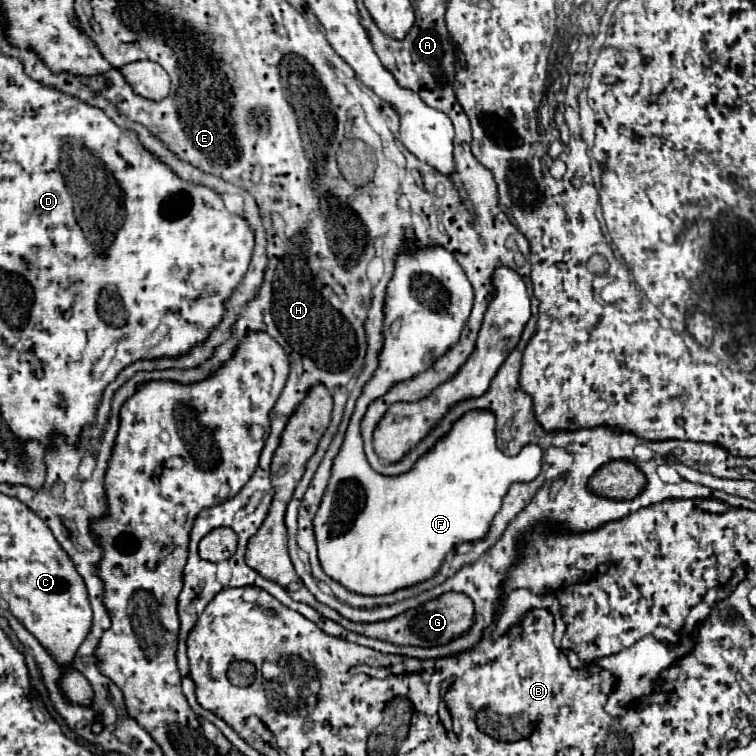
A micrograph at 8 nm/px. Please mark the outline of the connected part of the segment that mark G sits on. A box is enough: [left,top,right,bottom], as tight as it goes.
[291,585,475,647]

